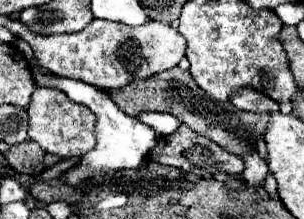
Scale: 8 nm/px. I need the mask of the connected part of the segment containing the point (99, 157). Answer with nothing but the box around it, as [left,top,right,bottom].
[34,62,157,187]

